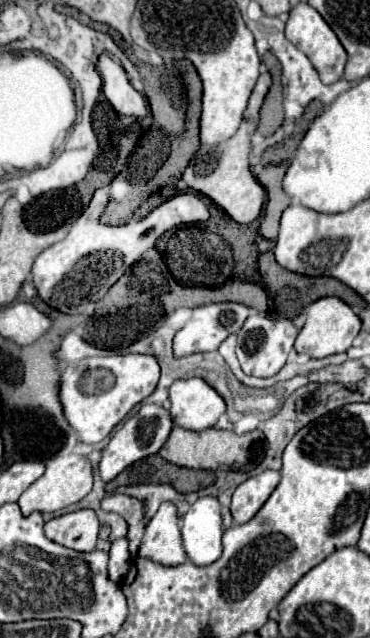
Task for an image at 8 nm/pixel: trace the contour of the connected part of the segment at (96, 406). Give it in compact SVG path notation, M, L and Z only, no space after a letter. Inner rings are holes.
M107 355L87 357L65 365L61 373L61 405L69 425L85 443L103 441L125 415L149 397L159 383L161 367L153 355Z

